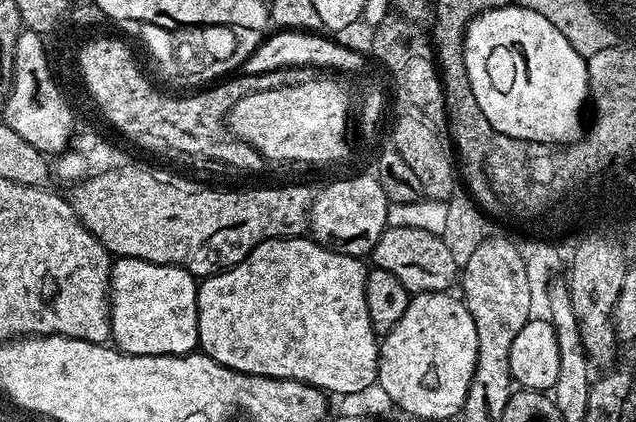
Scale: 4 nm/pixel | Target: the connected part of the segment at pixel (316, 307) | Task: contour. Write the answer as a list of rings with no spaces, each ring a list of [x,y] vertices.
[[[310,237],[269,239],[260,245],[256,245],[256,249],[252,249],[252,253],[248,253],[248,257],[244,261],[240,261],[235,267],[229,267],[227,271],[217,271],[214,275],[207,275],[199,282],[198,347],[225,367],[231,367],[249,375],[263,375],[273,379],[295,379],[301,383],[311,383],[314,387],[319,387],[321,391],[327,392],[331,396],[358,395],[361,391],[368,390],[370,386],[373,388],[378,381],[380,339],[368,317],[368,305],[366,304],[367,268],[362,267],[362,263],[361,258],[331,251],[329,247],[315,243]]]

